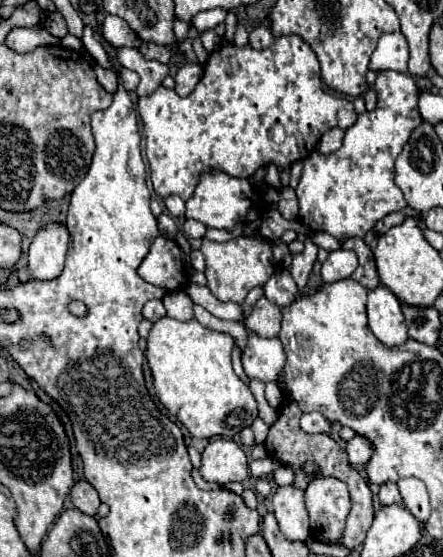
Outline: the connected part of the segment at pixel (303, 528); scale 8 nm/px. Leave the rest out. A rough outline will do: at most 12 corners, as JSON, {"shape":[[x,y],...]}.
{"shape":[[278,487],[272,505],[282,535],[306,541],[304,491]]}

